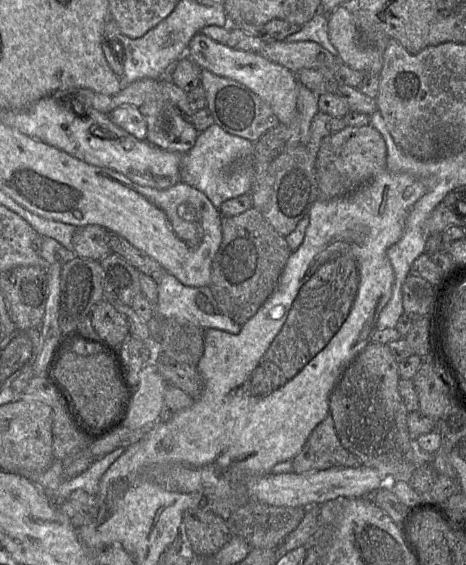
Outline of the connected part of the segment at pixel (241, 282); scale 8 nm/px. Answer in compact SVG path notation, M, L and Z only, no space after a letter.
M254 207L236 216L222 216L222 241L211 266L209 288L219 310L243 326L273 293L291 254L280 235Z

